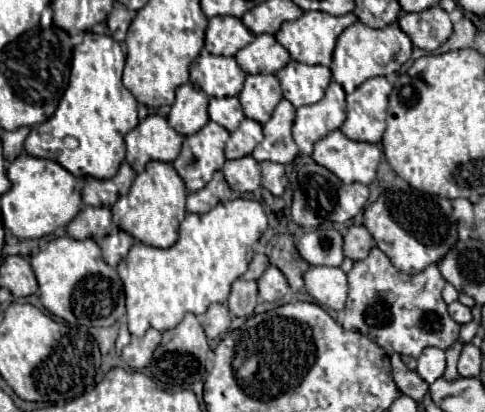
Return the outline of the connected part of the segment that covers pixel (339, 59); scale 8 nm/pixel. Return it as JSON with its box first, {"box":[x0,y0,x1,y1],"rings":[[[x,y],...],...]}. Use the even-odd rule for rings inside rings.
{"box":[330,21,412,93],"rings":[[[356,21],[354,25],[346,27],[338,37],[330,71],[334,81],[340,83],[346,93],[352,93],[358,85],[368,81],[370,77],[380,77],[398,71],[410,59],[410,53],[412,53],[412,41],[398,27],[398,23],[390,23],[384,29],[372,29]]]}

